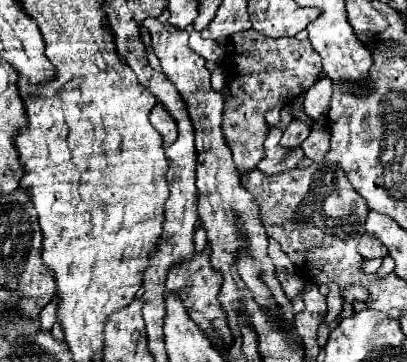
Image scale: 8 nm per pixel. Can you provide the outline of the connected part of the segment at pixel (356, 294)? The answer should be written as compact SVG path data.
M348 284L348 286L342 288L342 298L346 302L350 302L350 304L354 304L354 302L366 302L368 290L364 286L360 286L360 284Z

